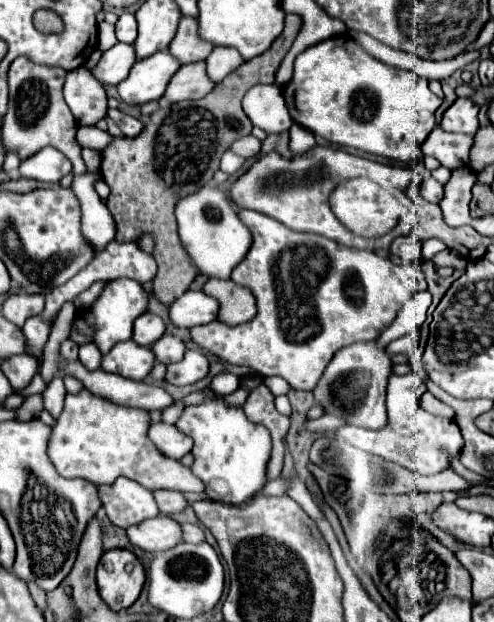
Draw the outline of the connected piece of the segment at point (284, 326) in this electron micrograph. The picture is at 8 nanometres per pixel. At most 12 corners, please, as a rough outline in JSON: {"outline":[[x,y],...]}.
{"outline":[[255,210],[231,280],[259,312],[197,346],[313,390],[379,338],[417,264],[289,230]]}

